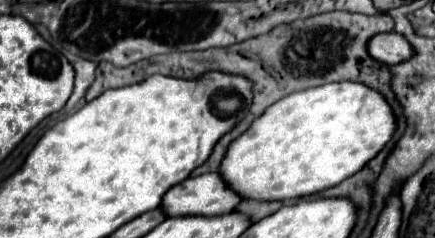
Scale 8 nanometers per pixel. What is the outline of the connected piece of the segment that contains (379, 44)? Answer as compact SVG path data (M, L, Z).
M390 31L382 35L378 33L368 41L368 55L384 65L394 65L412 57L412 49L402 35Z

